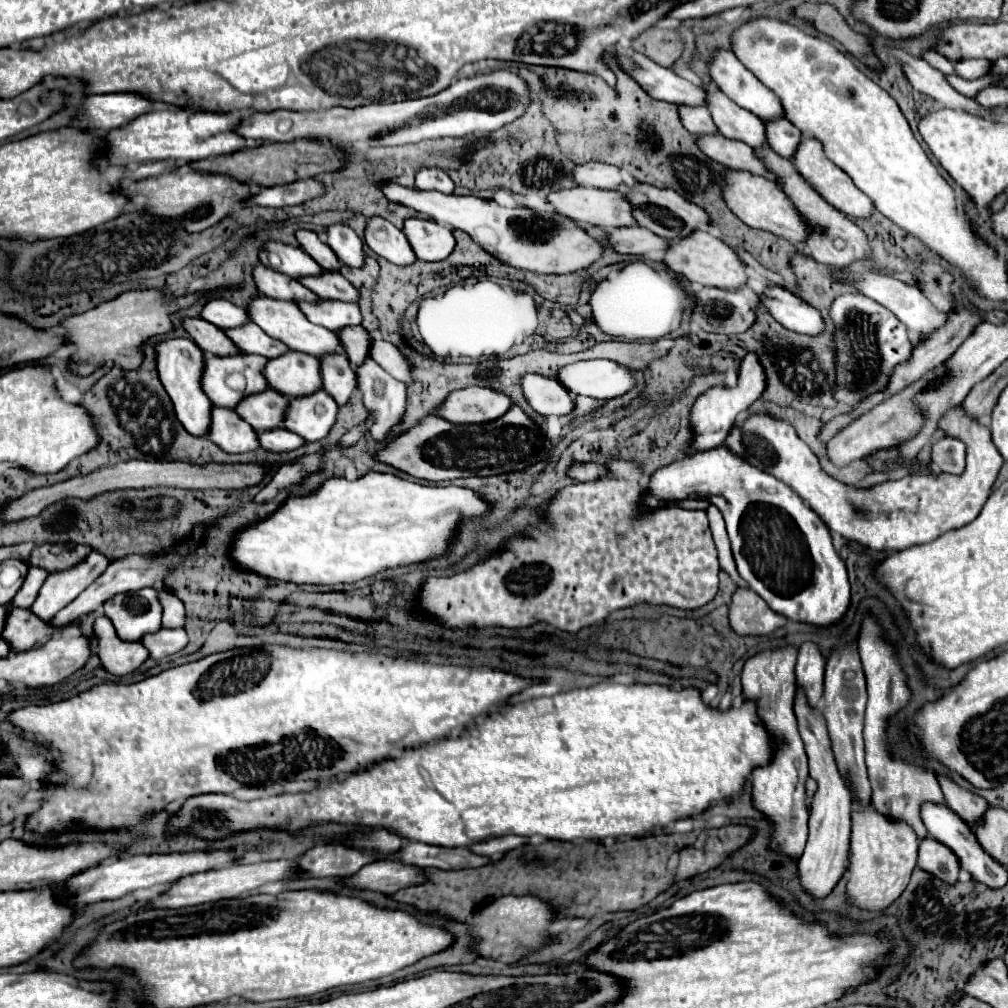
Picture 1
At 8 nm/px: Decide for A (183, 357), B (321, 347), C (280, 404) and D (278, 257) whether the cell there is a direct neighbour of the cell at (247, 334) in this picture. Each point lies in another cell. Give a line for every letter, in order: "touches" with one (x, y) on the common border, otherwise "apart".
A: apart
B: touches (270, 336)
C: apart
D: apart

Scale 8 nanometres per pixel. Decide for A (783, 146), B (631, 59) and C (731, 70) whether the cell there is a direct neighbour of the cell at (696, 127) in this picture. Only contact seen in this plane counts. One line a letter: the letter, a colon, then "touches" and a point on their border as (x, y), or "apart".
A: apart
B: touches (692, 105)
C: apart

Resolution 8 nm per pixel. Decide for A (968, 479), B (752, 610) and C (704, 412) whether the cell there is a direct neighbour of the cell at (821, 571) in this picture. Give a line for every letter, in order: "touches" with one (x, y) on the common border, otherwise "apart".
A: touches (781, 481)
B: touches (766, 602)
C: touches (707, 449)

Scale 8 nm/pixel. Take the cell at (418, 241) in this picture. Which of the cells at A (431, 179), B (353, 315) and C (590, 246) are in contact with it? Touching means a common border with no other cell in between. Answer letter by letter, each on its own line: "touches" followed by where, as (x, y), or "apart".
A: apart
B: apart
C: touches (442, 223)

